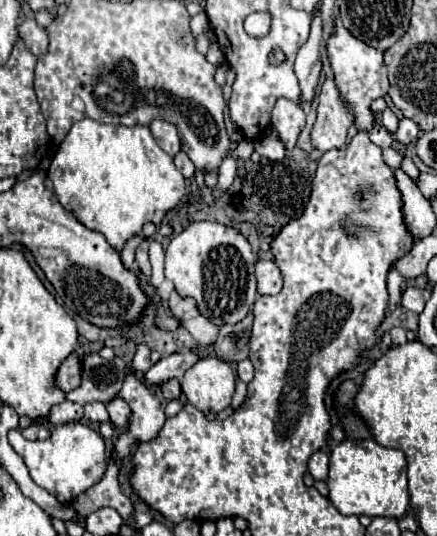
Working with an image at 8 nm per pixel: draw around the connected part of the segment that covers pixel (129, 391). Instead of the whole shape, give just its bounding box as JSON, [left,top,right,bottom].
[111,369,167,463]

